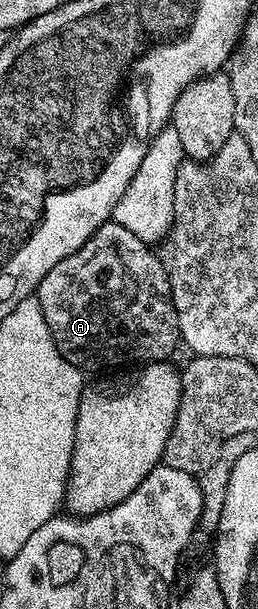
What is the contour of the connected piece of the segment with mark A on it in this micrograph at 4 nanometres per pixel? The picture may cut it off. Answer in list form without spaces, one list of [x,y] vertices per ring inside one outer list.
[[[111,219],[104,222],[82,247],[72,251],[72,255],[60,259],[60,263],[56,263],[56,267],[52,267],[52,271],[48,271],[48,275],[44,275],[44,279],[40,279],[36,290],[40,311],[44,311],[46,325],[50,328],[50,334],[60,351],[60,355],[64,359],[68,359],[68,363],[72,363],[77,369],[89,371],[89,369],[98,369],[101,365],[122,367],[125,366],[122,365],[125,361],[138,361],[134,363],[166,361],[169,358],[169,353],[174,349],[174,344],[176,346],[179,344],[178,320],[176,319],[174,304],[170,298],[170,275],[164,261],[161,261],[150,249],[153,248],[147,242],[136,239],[136,235],[132,235],[132,231],[128,231],[128,227],[120,227],[120,223],[116,219]]]

